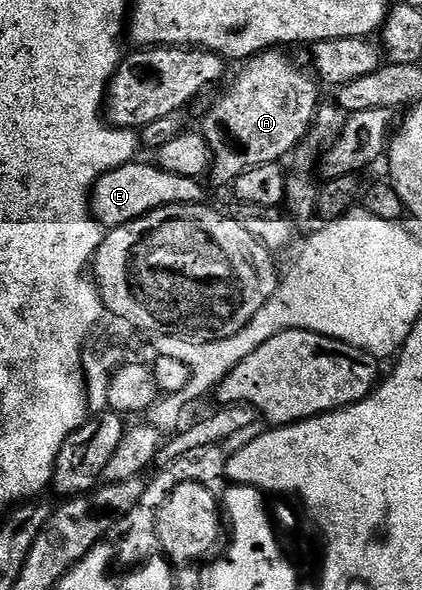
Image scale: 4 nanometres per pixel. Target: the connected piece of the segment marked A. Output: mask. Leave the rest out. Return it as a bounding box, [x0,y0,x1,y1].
[200,52,320,185]

